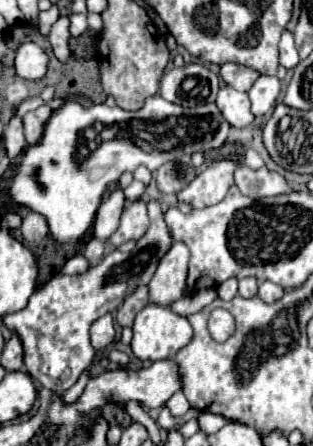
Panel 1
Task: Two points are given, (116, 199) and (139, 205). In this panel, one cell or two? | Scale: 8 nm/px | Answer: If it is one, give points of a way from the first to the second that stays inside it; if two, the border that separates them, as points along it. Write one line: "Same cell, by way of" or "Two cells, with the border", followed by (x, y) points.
Two cells, with the border (107, 244), (108, 239), (117, 231), (117, 228), (119, 227), (122, 211), (124, 211), (127, 203)

